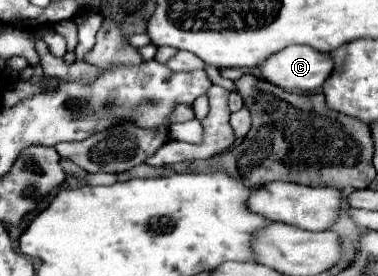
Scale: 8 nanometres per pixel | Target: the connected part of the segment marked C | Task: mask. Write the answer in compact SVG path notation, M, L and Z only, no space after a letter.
M289 45L259 65L261 77L283 89L315 91L333 71L329 53L319 53L307 45Z

